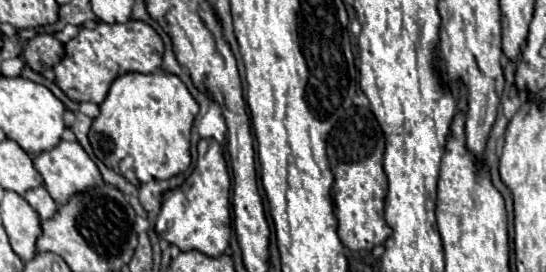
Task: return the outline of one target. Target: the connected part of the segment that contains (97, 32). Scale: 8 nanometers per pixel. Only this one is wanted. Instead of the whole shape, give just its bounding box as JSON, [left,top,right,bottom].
[52,20,164,104]

